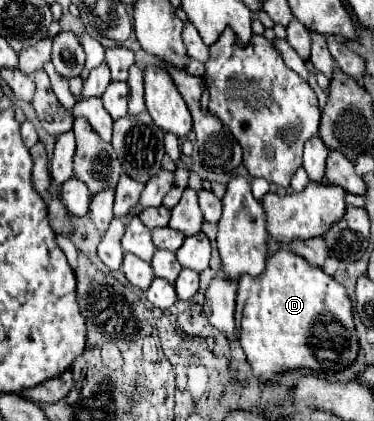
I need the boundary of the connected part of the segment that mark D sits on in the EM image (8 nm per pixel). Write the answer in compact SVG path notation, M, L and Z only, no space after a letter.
M277 250L275 254L267 256L265 270L259 276L241 276L237 282L237 308L235 308L235 322L237 322L237 336L245 350L247 362L253 368L253 374L259 380L267 380L269 376L287 370L287 368L313 368L313 370L329 370L337 372L349 366L357 356L357 334L351 314L351 300L347 290L335 282L329 274L325 274L317 266L309 266L307 260L301 260L291 250Z

